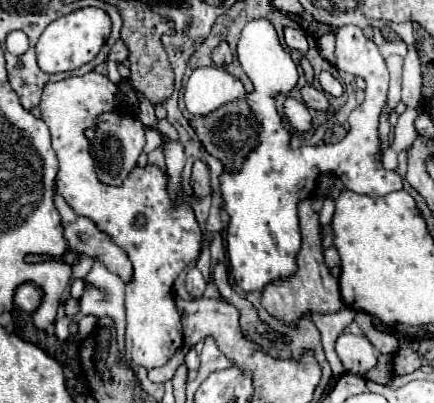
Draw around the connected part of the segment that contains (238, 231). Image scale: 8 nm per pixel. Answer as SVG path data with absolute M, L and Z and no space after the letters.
M253 19L243 27L239 43L237 43L237 57L243 65L243 71L251 77L251 81L255 85L255 91L247 97L247 101L249 101L251 115L257 121L255 129L257 129L259 143L257 143L257 147L253 147L245 155L245 161L243 161L239 171L227 171L225 169L219 177L219 181L221 181L221 197L225 201L225 211L231 217L231 223L229 223L229 229L227 229L227 255L229 255L231 273L235 277L235 283L243 291L257 291L257 289L261 291L267 285L267 281L273 281L273 279L279 279L279 277L289 277L297 269L295 257L297 257L297 251L301 247L297 203L301 199L313 195L317 175L325 172L332 173L342 180L346 189L371 197L380 197L403 189L403 179L397 173L383 169L383 163L381 163L383 151L381 151L381 139L379 139L379 115L381 115L381 107L383 107L385 97L387 97L389 73L387 73L385 61L383 61L377 45L371 39L367 39L361 33L359 27L345 25L345 27L337 29L337 49L335 49L335 61L337 63L335 65L341 71L363 77L365 83L367 83L367 89L365 89L363 103L357 109L351 111L351 123L349 123L349 131L347 131L345 139L335 143L335 145L313 145L313 147L291 149L291 145L289 145L291 131L289 131L289 127L283 125L283 117L275 109L275 95L277 93L289 93L297 85L297 67L295 67L291 55L283 49L271 21Z

